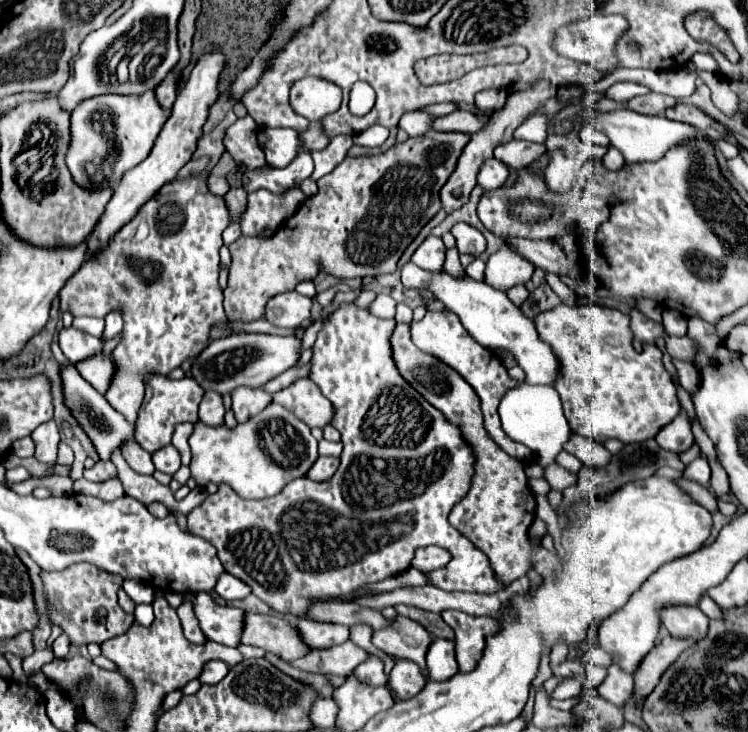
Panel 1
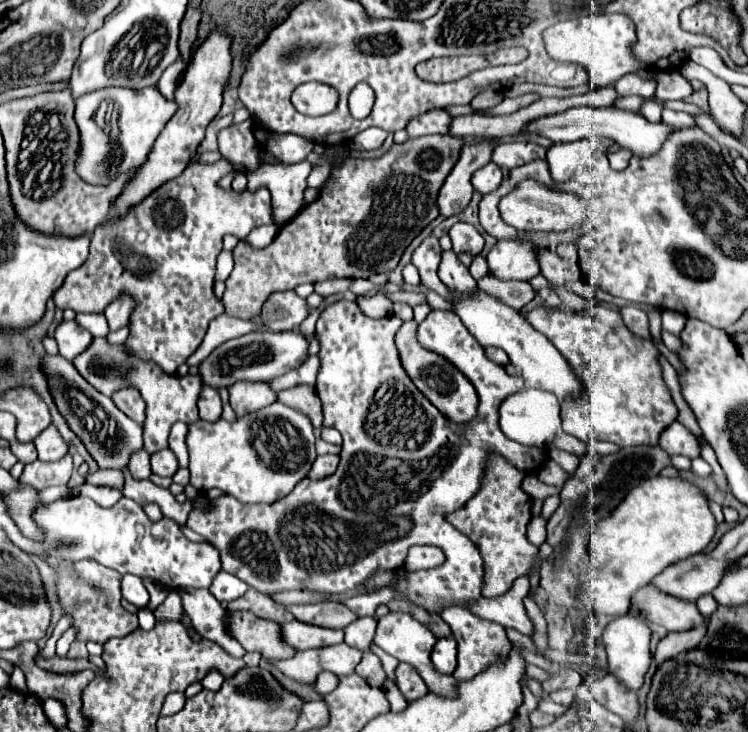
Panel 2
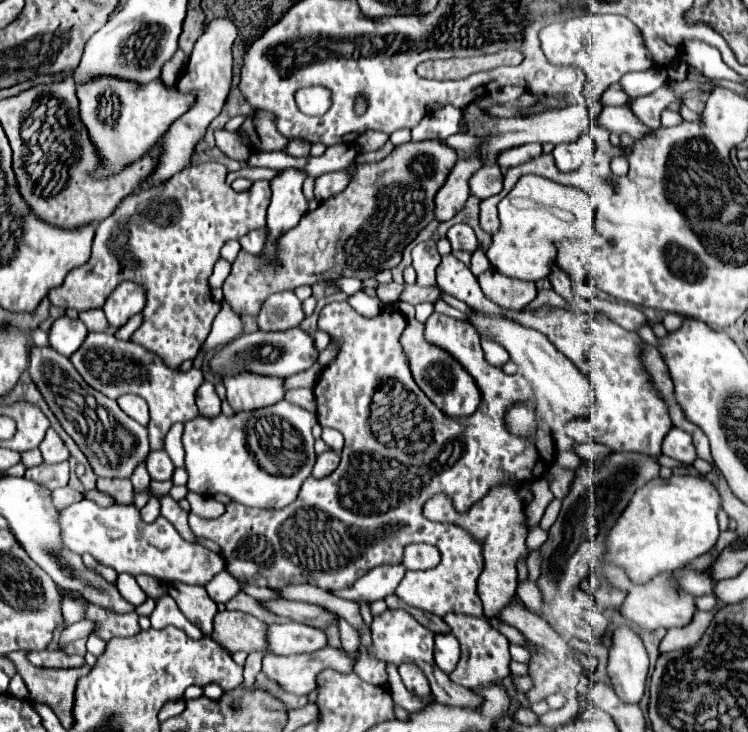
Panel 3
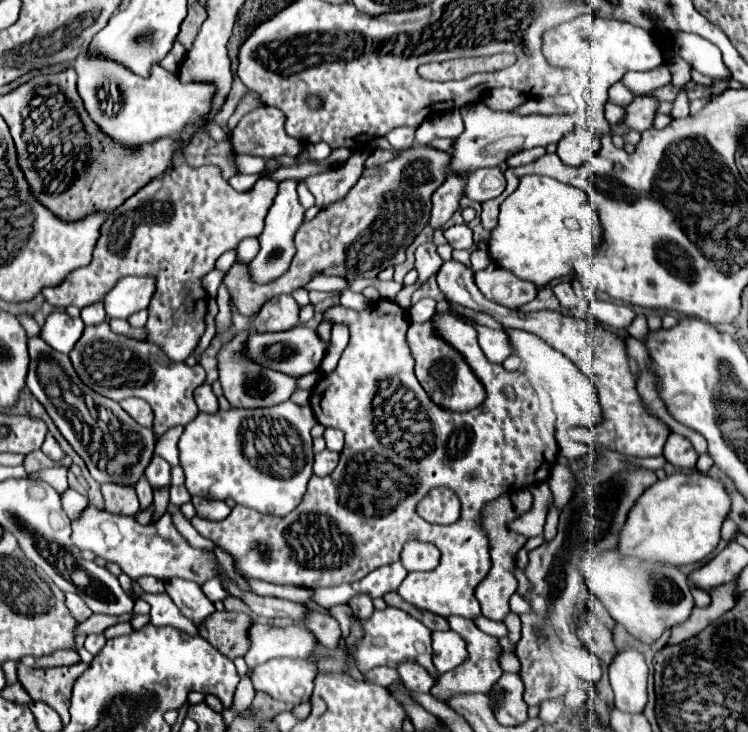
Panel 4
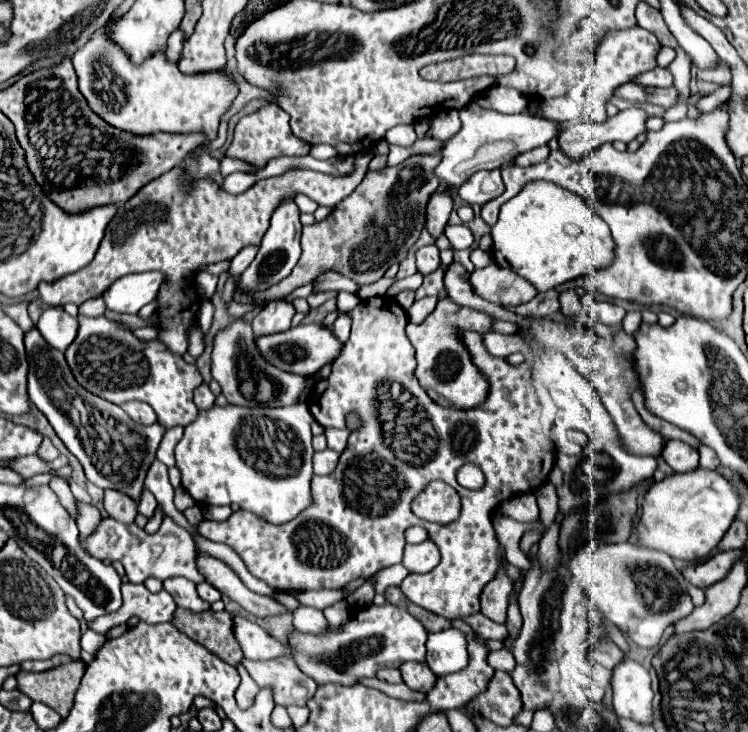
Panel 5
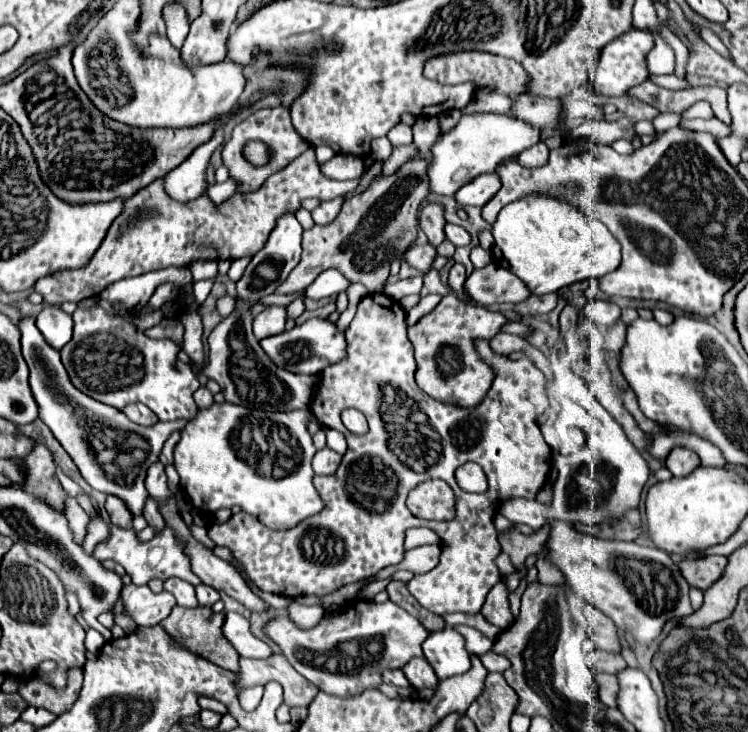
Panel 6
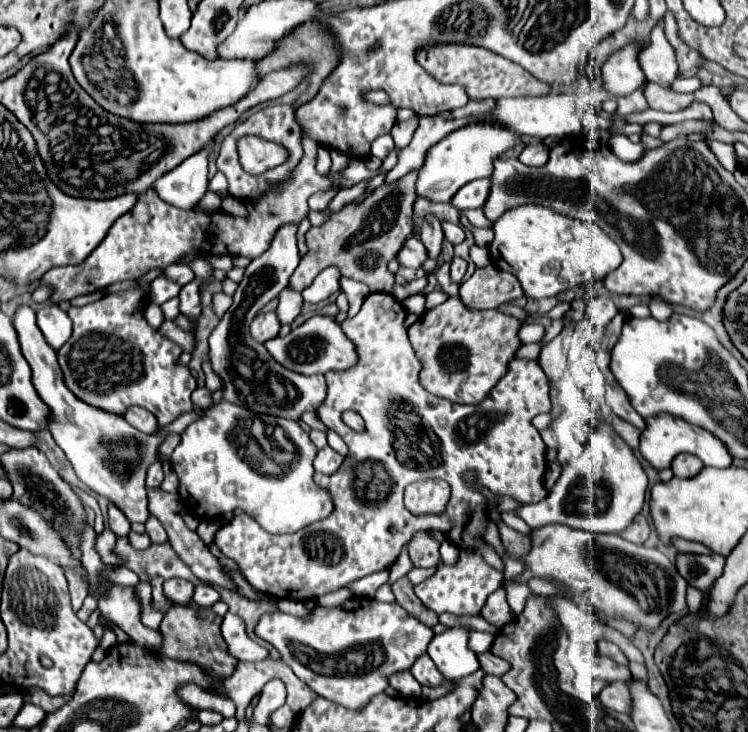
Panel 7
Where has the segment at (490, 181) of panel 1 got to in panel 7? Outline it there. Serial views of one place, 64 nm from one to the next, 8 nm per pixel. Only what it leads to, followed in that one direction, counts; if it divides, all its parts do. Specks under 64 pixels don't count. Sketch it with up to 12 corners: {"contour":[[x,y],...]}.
{"contour":[[490,178],[474,180],[454,194],[458,210],[482,208]]}

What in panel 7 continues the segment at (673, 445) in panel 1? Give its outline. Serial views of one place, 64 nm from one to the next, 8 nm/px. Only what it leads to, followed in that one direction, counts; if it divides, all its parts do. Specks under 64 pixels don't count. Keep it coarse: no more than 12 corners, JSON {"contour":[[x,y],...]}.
{"contour":[[690,454],[676,456],[672,468],[676,478],[692,478],[702,462]]}

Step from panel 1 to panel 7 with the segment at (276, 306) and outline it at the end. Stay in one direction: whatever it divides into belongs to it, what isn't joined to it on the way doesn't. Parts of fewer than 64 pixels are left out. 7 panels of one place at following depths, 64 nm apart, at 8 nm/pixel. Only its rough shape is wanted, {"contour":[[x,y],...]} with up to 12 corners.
{"contour":[[260,312],[250,326],[254,340],[266,342],[280,334],[278,314]]}

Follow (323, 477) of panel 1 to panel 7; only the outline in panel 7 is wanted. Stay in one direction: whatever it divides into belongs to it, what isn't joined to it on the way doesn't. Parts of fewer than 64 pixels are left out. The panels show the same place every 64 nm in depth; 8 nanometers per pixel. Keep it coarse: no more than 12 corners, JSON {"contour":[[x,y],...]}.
{"contour":[[330,446],[318,450],[314,470],[334,474],[342,456]]}

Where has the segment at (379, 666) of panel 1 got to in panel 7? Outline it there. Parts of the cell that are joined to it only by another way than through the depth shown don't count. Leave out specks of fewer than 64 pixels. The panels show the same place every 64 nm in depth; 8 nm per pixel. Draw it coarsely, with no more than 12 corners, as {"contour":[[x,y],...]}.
{"contour":[[396,672],[388,684],[406,698],[420,698],[410,672]]}

